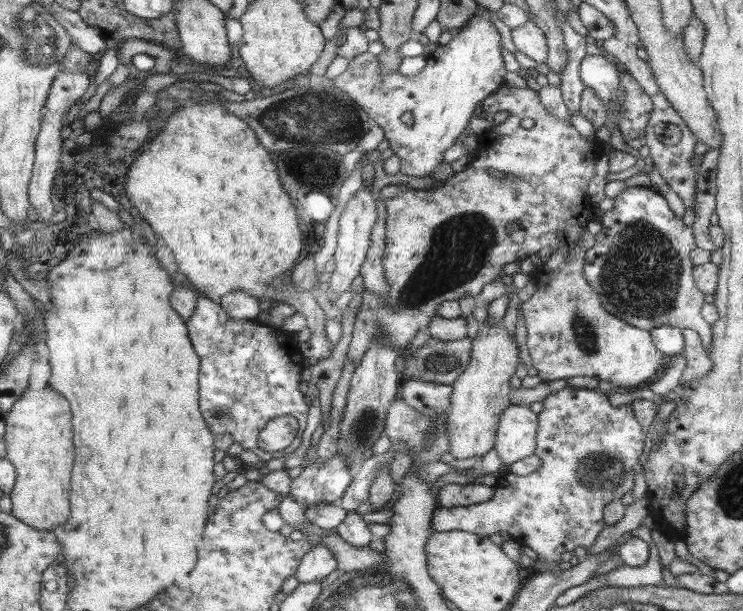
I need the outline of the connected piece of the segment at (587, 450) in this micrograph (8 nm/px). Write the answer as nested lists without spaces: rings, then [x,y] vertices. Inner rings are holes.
[[[566,386],[549,393],[543,402],[543,410],[537,413],[537,444],[535,456],[541,460],[539,469],[521,476],[507,472],[498,478],[489,500],[469,506],[443,508],[437,506],[432,514],[432,528],[435,532],[461,530],[487,537],[489,534],[507,532],[520,547],[531,548],[541,563],[538,568],[560,574],[557,567],[562,552],[569,552],[577,546],[587,549],[595,543],[604,529],[603,510],[609,502],[620,500],[633,488],[633,474],[643,454],[645,436],[629,405],[613,408],[607,394],[596,389],[579,389]]]

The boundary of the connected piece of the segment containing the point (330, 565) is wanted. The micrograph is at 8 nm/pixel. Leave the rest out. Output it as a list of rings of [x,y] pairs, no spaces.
[[[315,544],[300,561],[294,577],[298,584],[313,581],[320,583],[327,574],[331,574],[336,569],[336,564],[337,560],[331,554],[331,548]]]

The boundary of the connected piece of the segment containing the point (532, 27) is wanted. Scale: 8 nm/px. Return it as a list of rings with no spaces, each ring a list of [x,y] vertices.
[[[528,20],[525,24],[510,30],[514,48],[537,64],[548,58],[548,44],[544,31]]]

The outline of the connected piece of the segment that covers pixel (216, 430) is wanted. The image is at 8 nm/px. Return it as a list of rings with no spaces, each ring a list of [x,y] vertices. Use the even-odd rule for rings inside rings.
[[[197,294],[195,309],[187,319],[189,338],[193,346],[197,346],[197,354],[201,354],[201,410],[205,410],[205,422],[209,422],[209,430],[213,430],[213,437],[221,434],[231,435],[231,442],[237,442],[243,450],[250,450],[259,457],[259,462],[267,462],[271,458],[278,458],[291,452],[299,446],[301,434],[305,428],[307,418],[306,396],[299,392],[299,372],[303,360],[293,348],[289,346],[281,328],[267,328],[253,324],[253,321],[235,319],[225,313],[220,303],[215,303],[203,294]],[[289,415],[297,419],[298,430],[295,438],[287,448],[277,452],[268,453],[257,447],[257,438],[267,421],[276,416]]]

